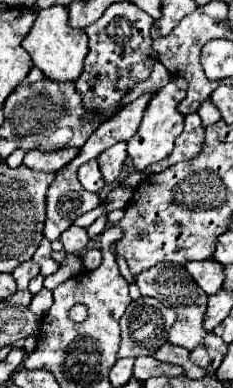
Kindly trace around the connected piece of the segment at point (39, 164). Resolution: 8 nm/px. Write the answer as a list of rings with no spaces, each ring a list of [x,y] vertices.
[[[32,149],[24,157],[24,165],[36,171],[58,171],[78,155],[78,149],[58,149],[58,151],[40,151]]]

